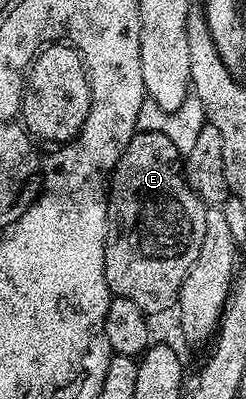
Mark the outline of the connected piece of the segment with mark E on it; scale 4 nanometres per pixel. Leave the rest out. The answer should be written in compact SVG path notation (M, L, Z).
M156 131L135 132L108 182L104 275L111 294L132 299L148 315L171 312L196 255L200 255L206 210L186 184L178 149Z

